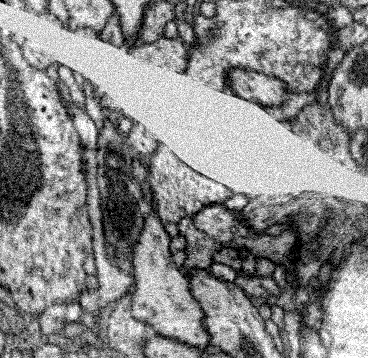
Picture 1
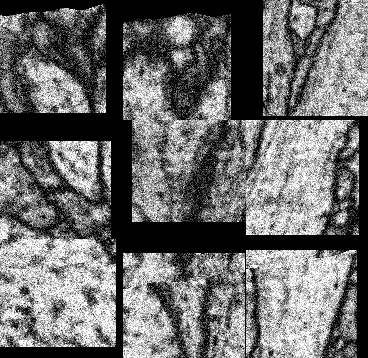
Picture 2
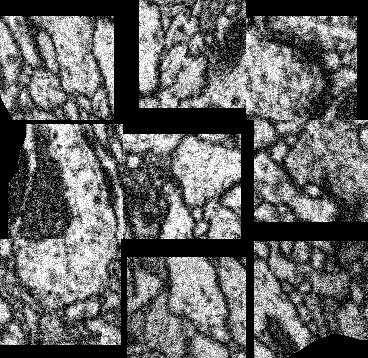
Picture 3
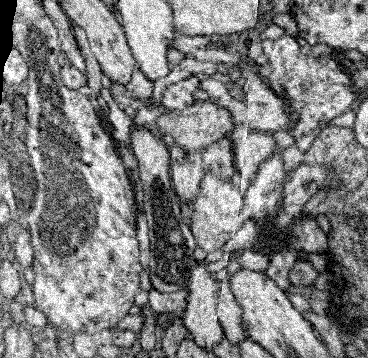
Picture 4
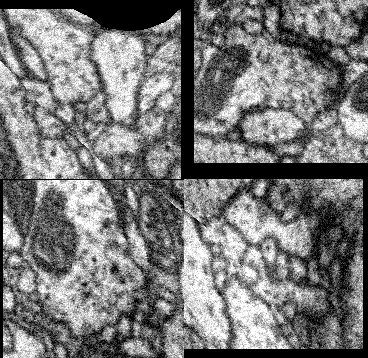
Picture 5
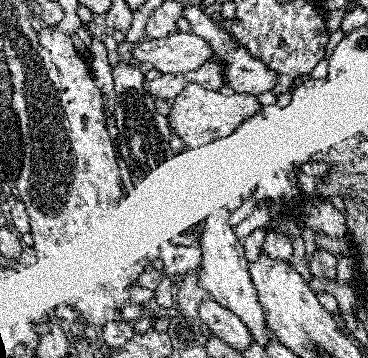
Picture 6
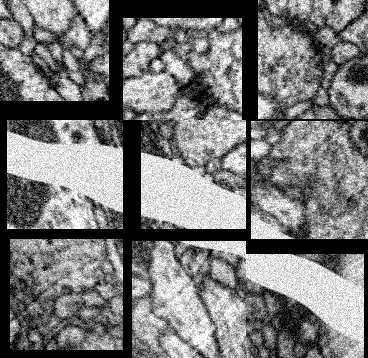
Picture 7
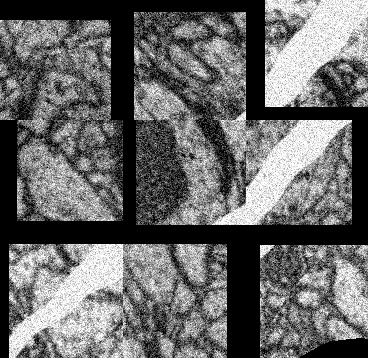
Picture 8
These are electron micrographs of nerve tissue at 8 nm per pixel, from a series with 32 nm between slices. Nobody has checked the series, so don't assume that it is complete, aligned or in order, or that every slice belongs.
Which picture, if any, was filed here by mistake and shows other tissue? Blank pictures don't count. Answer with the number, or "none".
2

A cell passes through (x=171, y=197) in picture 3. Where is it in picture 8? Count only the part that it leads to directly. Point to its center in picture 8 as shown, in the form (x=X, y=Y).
(x=353, y=297)

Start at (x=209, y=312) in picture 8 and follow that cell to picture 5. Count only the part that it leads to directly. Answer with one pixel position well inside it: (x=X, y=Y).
(x=154, y=86)

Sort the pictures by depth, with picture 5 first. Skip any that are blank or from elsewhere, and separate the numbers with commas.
5, 3, 1, 7, 6, 4, 8

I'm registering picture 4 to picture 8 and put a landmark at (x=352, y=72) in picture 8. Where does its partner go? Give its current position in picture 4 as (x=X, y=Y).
(x=364, y=61)

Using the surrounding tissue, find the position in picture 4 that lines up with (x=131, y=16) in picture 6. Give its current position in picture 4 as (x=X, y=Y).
(x=150, y=89)

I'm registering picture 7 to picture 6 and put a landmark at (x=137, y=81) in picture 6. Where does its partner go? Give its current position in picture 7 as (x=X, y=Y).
(x=104, y=91)

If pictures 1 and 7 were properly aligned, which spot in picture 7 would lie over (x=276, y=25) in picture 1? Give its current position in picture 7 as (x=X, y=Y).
(x=275, y=41)

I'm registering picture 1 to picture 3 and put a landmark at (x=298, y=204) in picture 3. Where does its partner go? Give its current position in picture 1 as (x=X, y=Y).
(x=256, y=242)

